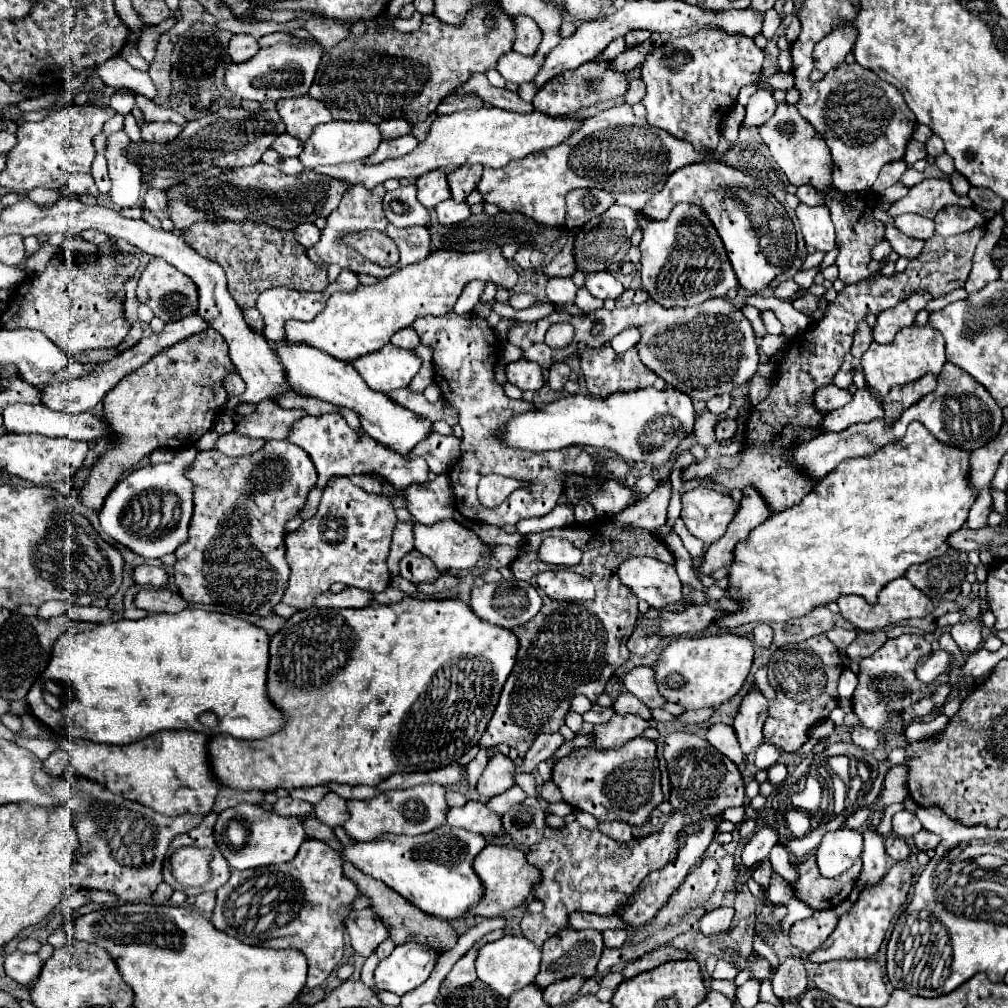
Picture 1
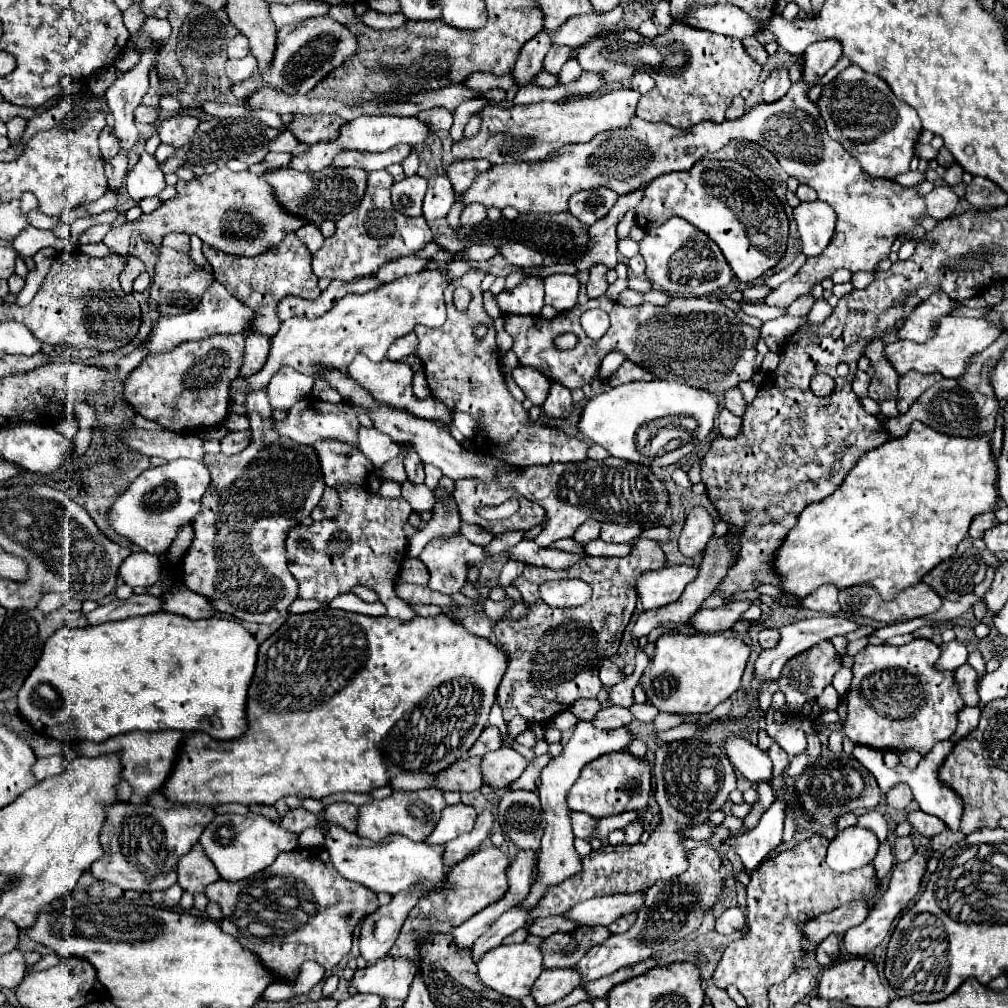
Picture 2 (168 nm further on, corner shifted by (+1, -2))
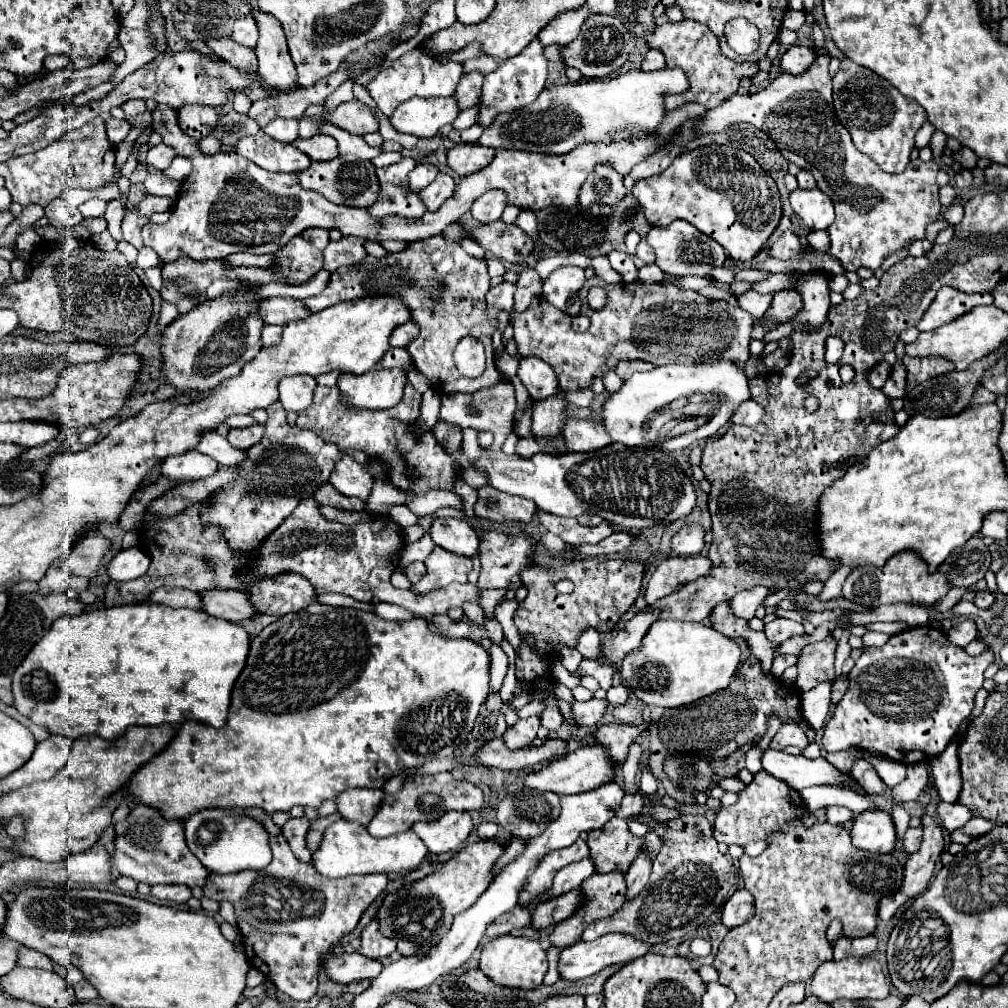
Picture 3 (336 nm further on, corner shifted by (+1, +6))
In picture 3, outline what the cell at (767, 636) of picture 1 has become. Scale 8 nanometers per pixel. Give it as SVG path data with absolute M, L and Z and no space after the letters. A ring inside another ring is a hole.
M775 619L771 623L765 623L765 635L771 643L783 643L785 639L793 637L793 635L803 635L803 625L791 619Z

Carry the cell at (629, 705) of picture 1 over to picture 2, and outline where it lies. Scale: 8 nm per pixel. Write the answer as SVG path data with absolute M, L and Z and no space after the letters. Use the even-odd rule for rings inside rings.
M605 707L605 709L597 711L597 715L591 719L591 723L597 729L609 731L609 729L619 729L619 727L627 725L631 719L633 719L633 715L625 707Z

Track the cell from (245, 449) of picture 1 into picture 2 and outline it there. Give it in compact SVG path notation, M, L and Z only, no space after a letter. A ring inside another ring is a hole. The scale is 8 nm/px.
M235 431L221 441L221 449L225 455L235 455L243 451L249 445L249 441L251 441L251 431Z

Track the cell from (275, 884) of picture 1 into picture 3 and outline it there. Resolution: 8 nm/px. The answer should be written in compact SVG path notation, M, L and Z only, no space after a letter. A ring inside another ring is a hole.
M283 835L271 837L271 847L273 861L269 867L231 875L213 873L209 875L207 885L217 885L217 901L233 903L249 965L269 977L279 991L297 1001L307 1001L317 991L321 955L331 951L335 943L357 927L363 911L385 891L389 879L381 873L325 879L317 873L313 863L301 863L293 857L293 851ZM267 933L277 933L277 937L263 937Z

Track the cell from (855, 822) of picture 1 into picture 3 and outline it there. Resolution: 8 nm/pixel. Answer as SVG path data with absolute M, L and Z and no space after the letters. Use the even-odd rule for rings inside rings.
M829 807L827 809L827 821L831 825L843 825L847 821L851 821L855 815L847 809L847 807Z

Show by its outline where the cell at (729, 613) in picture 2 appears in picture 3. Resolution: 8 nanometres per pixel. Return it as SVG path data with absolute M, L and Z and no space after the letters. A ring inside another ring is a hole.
M753 587L753 589L747 589L747 591L737 593L729 601L729 607L731 607L733 615L737 615L741 619L753 619L757 607L765 601L767 595L769 595L769 589L767 587Z

